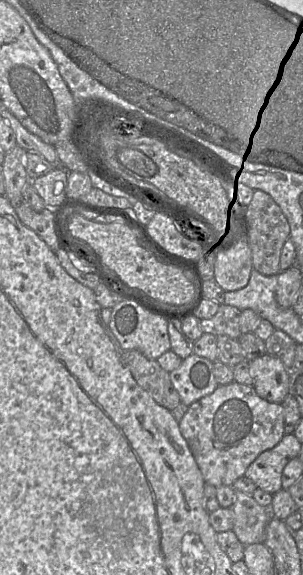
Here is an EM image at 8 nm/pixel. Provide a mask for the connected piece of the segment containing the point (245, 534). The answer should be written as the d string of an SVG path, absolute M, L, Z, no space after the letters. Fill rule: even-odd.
M235 490L232 505L232 531L245 546L263 543L266 526L273 517L268 508L260 506L252 498L241 491Z

